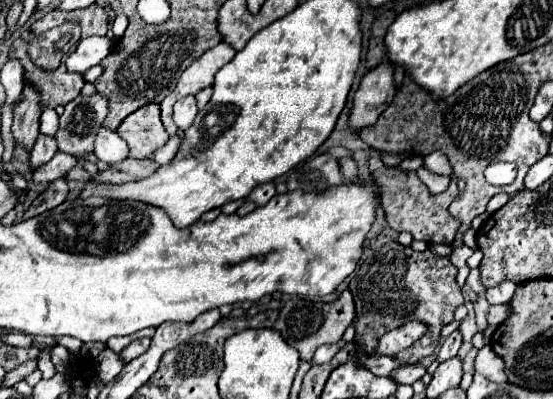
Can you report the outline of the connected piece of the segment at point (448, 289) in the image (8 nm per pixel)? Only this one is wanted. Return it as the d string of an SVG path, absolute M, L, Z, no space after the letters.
M399 242L385 244L373 258L365 260L353 272L349 282L357 312L353 324L357 346L363 352L373 354L379 338L385 332L399 328L403 322L419 320L427 324L427 334L423 334L423 338L419 338L419 342L415 342L407 350L395 354L395 360L403 364L419 364L423 358L431 356L439 344L441 330L455 320L453 312L463 304L463 292L459 290L455 276L457 268L449 262L449 258L439 258L431 250L415 252L409 246L401 246Z

